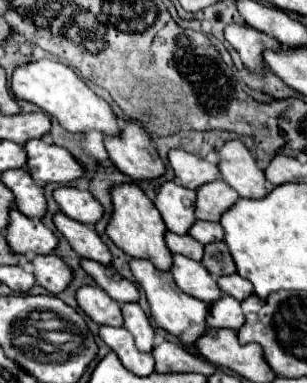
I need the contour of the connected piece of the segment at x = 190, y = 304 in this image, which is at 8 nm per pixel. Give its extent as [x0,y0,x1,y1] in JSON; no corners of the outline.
[129,258,207,344]

